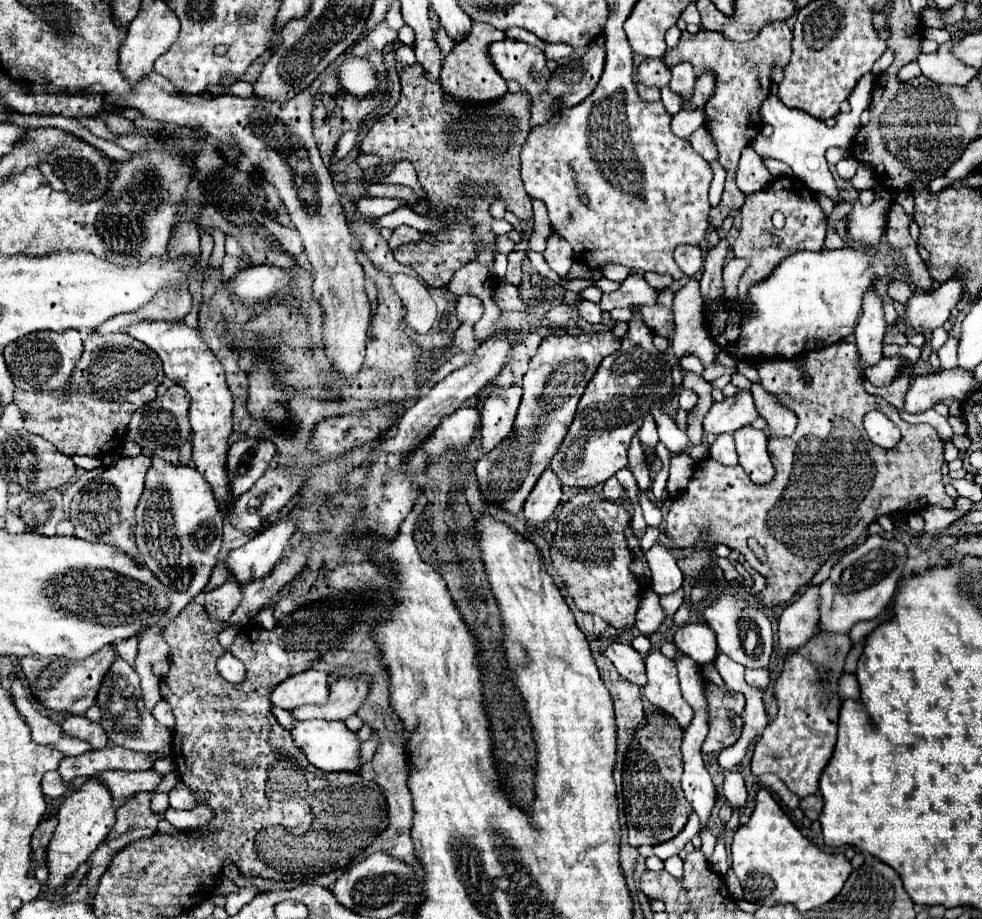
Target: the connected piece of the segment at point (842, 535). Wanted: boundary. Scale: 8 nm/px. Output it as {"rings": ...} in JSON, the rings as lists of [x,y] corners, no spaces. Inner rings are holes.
{"rings":[[[854,342],[832,344],[832,346],[828,346],[828,348],[820,348],[820,350],[816,350],[816,352],[808,352],[808,356],[802,356],[800,360],[768,360],[768,362],[762,362],[762,364],[758,366],[760,386],[762,386],[766,392],[770,392],[784,408],[788,408],[790,412],[794,412],[796,418],[798,418],[798,426],[796,426],[796,430],[794,430],[792,436],[788,436],[788,438],[774,438],[774,468],[776,468],[776,476],[774,476],[772,482],[768,482],[768,484],[752,484],[752,480],[748,478],[748,474],[746,474],[738,464],[736,464],[736,466],[722,466],[720,462],[714,462],[714,460],[710,460],[710,458],[708,458],[708,460],[700,460],[700,462],[696,462],[696,466],[694,466],[694,474],[692,474],[692,480],[690,480],[686,492],[680,494],[678,498],[674,498],[674,502],[672,502],[672,506],[670,506],[670,512],[668,512],[668,516],[666,516],[666,534],[672,538],[672,544],[674,544],[674,546],[694,546],[694,544],[702,542],[702,544],[708,544],[708,546],[712,546],[712,544],[726,544],[726,546],[730,546],[730,548],[740,548],[740,552],[742,552],[744,558],[750,562],[750,566],[756,568],[762,576],[768,578],[766,590],[760,592],[760,600],[764,602],[764,606],[778,606],[778,604],[784,604],[784,602],[788,602],[788,600],[798,592],[800,586],[810,584],[810,580],[812,580],[814,574],[820,570],[820,566],[828,560],[830,554],[834,554],[834,552],[838,552],[838,550],[844,550],[844,548],[850,548],[850,546],[858,540],[858,536],[860,536],[864,530],[868,530],[868,526],[876,520],[876,512],[878,512],[878,516],[882,516],[882,514],[892,514],[892,512],[894,512],[894,514],[896,514],[896,512],[900,512],[900,514],[912,514],[914,510],[920,512],[922,508],[932,506],[932,504],[936,504],[936,506],[940,506],[940,508],[954,508],[954,498],[950,498],[950,496],[944,492],[942,472],[940,472],[940,468],[942,468],[942,464],[944,464],[944,442],[940,440],[940,436],[936,434],[936,430],[934,430],[930,424],[908,424],[908,422],[904,422],[904,420],[900,418],[898,410],[896,410],[892,404],[888,404],[888,402],[886,402],[884,398],[880,398],[880,396],[868,394],[868,392],[864,390],[864,374],[862,374],[864,370],[862,370],[862,366],[860,366],[858,362],[860,362],[860,354],[858,354],[858,348],[856,348]],[[870,410],[880,410],[882,414],[886,414],[886,416],[900,428],[902,438],[900,438],[900,442],[898,442],[894,448],[882,448],[882,446],[874,444],[874,442],[868,438],[868,434],[866,434],[866,430],[864,430],[864,426],[862,426],[862,418],[864,418],[864,414],[870,412]],[[700,532],[706,532],[706,536],[700,538]],[[750,536],[756,538],[758,544],[764,548],[766,560],[758,560],[758,558],[754,556],[754,552],[748,548],[746,540],[748,540]]]}

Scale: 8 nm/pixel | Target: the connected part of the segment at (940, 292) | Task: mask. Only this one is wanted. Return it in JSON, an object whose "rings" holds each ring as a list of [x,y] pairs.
{"rings":[[[952,278],[944,282],[936,292],[916,292],[910,296],[908,304],[904,306],[906,316],[898,316],[894,324],[888,326],[890,332],[906,334],[906,328],[912,328],[914,332],[922,334],[926,330],[934,330],[942,326],[950,310],[960,302],[962,298],[962,282],[958,278]]]}

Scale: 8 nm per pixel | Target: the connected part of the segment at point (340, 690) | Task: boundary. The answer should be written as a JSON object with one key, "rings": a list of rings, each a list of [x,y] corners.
{"rings":[[[352,676],[352,680],[334,680],[330,682],[328,704],[322,706],[300,706],[292,714],[298,720],[324,718],[324,720],[346,720],[350,714],[360,708],[364,696],[370,692],[372,680],[368,676]]]}

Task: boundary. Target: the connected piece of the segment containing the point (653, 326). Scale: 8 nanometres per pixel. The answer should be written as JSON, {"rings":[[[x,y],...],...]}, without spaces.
{"rings":[[[654,304],[654,306],[644,306],[640,308],[642,316],[644,316],[644,324],[658,336],[664,338],[672,338],[674,334],[674,318],[672,318],[672,310],[666,308],[664,304]]]}

